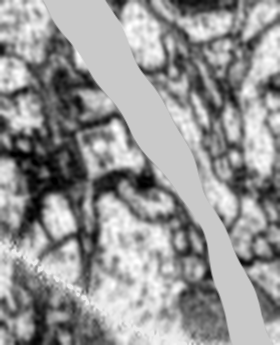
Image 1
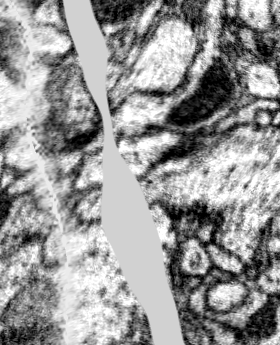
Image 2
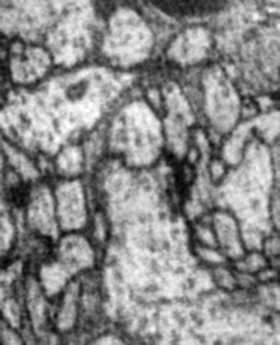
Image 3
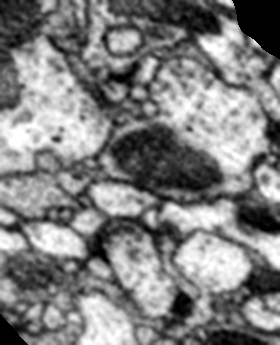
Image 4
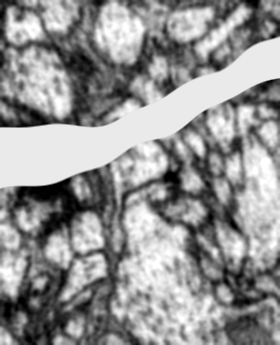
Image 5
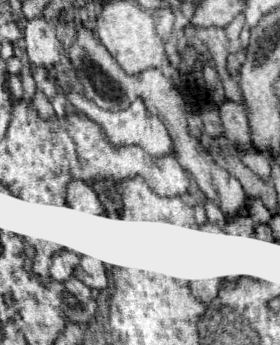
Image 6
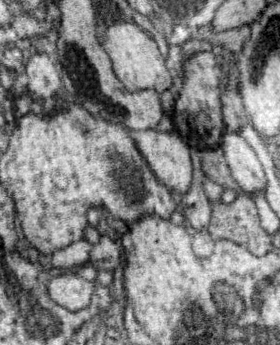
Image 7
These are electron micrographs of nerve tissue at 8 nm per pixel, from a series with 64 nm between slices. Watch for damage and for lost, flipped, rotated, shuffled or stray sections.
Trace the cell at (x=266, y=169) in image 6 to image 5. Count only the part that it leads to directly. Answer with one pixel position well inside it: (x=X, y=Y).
(x=234, y=173)

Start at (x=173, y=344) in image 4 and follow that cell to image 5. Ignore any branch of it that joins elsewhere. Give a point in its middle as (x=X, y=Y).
(x=184, y=26)

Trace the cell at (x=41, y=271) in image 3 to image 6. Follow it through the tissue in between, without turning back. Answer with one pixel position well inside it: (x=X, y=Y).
(x=92, y=274)

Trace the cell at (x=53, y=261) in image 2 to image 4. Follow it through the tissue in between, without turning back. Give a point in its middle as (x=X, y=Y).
(x=46, y=162)

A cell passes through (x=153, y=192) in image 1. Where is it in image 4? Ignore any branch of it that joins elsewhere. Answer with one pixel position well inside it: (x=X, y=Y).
(x=204, y=142)

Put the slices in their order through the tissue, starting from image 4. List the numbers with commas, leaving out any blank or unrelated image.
4, 7, 2, 6, 1, 5, 3

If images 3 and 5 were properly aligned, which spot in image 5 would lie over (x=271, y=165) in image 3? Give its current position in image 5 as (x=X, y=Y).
(x=278, y=188)

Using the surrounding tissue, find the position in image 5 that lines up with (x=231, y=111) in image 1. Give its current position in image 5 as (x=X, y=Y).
(x=225, y=126)

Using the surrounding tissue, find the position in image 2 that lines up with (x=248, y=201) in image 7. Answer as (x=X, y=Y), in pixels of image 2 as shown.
(x=16, y=194)

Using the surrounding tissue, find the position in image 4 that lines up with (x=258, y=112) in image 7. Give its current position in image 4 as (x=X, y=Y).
(x=91, y=292)

